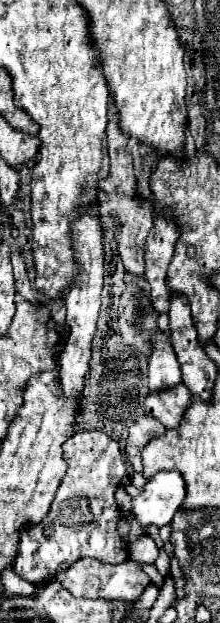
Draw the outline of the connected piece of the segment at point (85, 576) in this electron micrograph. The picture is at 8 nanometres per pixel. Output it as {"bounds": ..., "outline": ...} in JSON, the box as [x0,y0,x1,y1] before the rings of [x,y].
{"bounds":[55,558,149,602],"outline":[[[81,558],[77,560],[69,570],[59,574],[55,580],[59,580],[75,598],[101,598],[101,600],[123,600],[123,602],[135,602],[149,586],[149,576],[141,570],[141,566],[133,560],[127,560],[123,564],[103,564],[93,558]]]}

